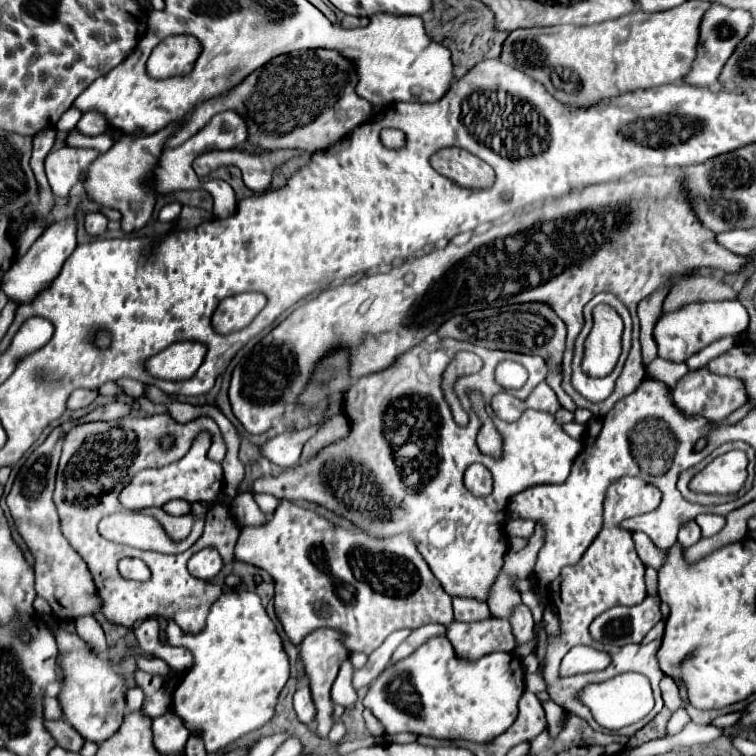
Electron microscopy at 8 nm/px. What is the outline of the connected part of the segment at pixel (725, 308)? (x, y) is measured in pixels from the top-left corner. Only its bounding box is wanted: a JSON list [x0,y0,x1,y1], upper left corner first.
[654,300,748,362]

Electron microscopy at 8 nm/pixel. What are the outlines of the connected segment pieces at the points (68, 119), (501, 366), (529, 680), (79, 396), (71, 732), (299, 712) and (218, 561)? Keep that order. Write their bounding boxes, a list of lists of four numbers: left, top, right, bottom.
[[56,108,82,132],[495,360,527,389],[525,671,547,695],[66,390,98,410],[44,718,84,752],[294,686,314,724],[188,546,222,580]]

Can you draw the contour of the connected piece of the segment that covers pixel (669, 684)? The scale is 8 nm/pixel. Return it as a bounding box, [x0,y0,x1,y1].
[660,676,688,712]

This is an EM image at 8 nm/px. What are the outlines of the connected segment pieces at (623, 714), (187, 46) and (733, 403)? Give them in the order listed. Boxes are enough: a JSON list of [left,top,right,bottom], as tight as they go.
[[578,672,654,732],[146,34,200,80],[672,368,750,420]]

